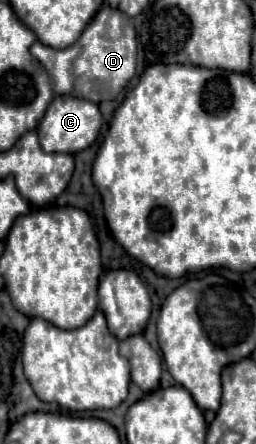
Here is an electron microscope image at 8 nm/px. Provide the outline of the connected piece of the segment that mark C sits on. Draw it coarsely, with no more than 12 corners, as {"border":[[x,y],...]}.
{"border":[[56,95],[36,131],[46,153],[96,141],[96,103]]}

